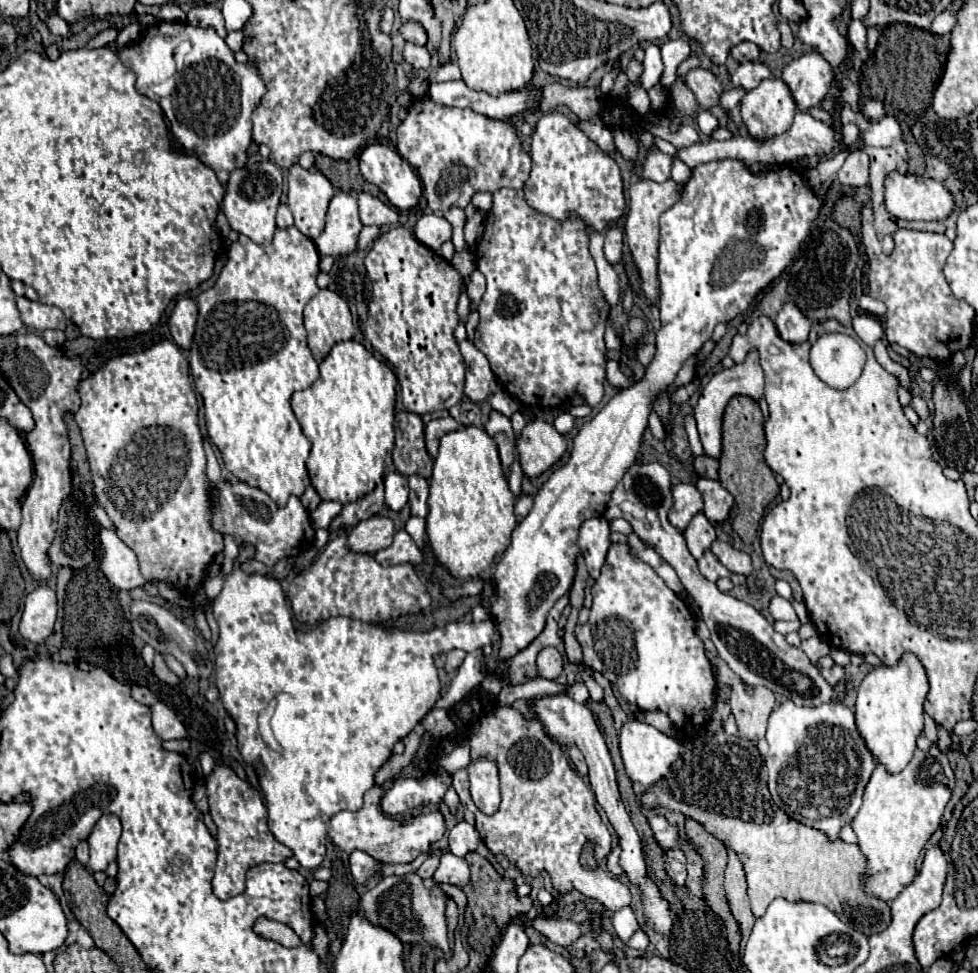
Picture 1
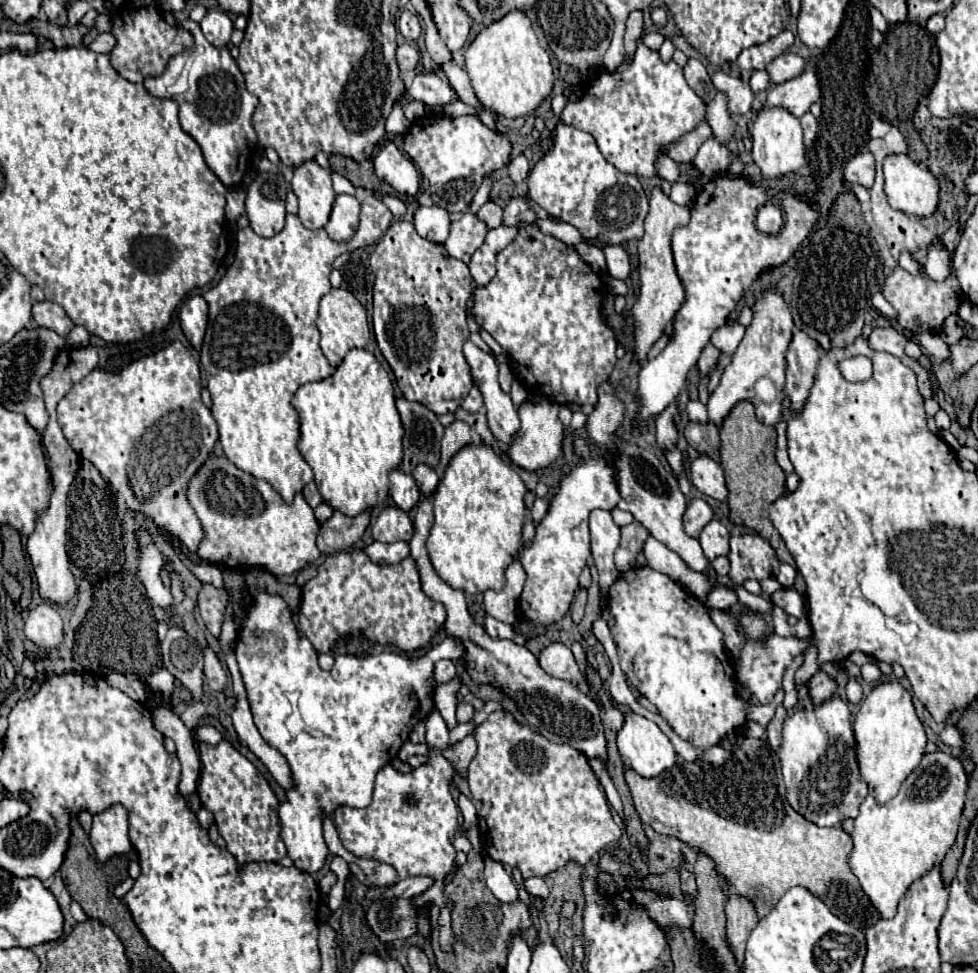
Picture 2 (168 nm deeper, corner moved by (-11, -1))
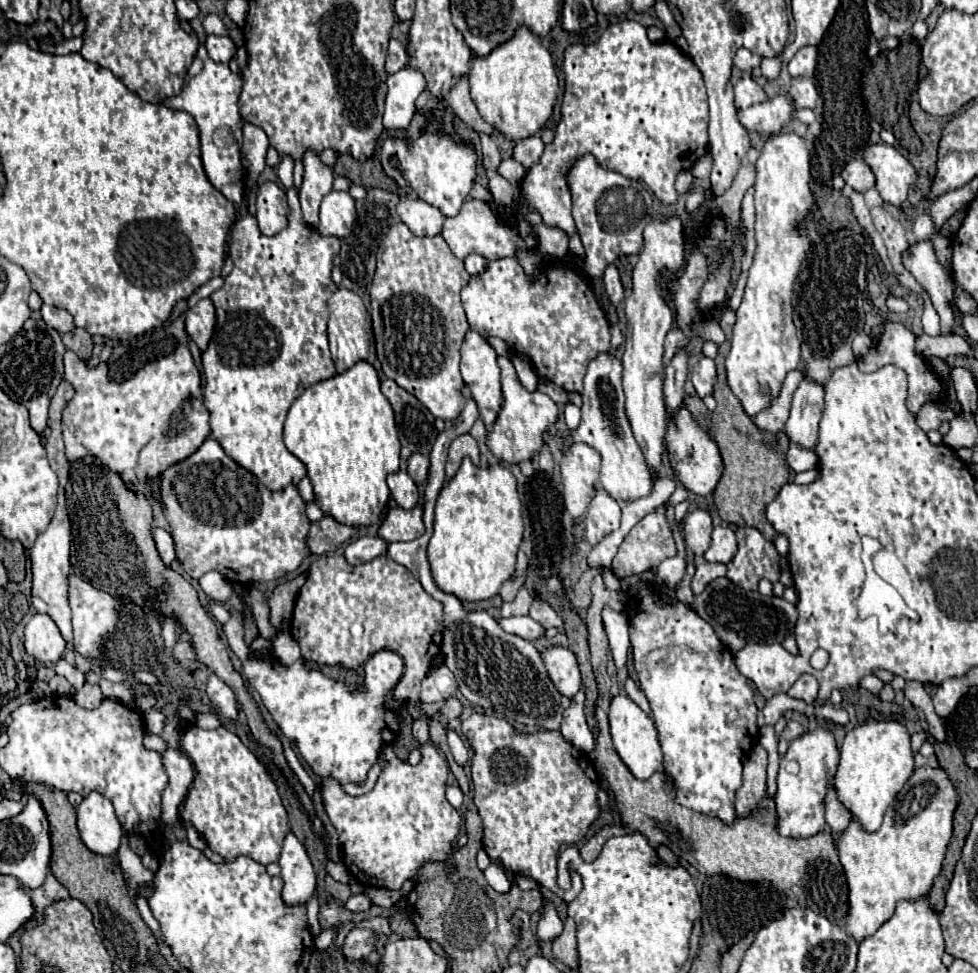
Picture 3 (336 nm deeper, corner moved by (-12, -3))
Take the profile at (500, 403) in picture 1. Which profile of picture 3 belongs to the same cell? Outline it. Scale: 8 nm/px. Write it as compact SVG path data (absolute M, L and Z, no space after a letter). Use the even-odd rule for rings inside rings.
M469 254L469 256L465 258L465 270L467 270L469 274L479 274L479 272L485 270L485 266L487 266L487 262L485 262L483 256Z

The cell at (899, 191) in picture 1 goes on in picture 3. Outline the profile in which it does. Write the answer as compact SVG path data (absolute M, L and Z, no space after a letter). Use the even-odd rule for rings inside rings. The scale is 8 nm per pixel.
M869 144L863 148L863 162L875 174L875 188L881 198L899 206L907 198L907 188L915 182L917 174L911 162L889 144Z

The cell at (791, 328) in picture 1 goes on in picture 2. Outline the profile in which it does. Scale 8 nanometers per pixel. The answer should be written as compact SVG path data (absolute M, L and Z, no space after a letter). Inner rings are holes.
M794 328L786 354L786 394L792 402L792 414L796 414L808 398L820 356L822 350L816 346L816 340L808 338L808 334L804 334L800 328Z

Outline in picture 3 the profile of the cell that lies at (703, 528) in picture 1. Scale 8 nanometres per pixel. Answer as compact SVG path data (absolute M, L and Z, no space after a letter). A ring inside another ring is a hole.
M717 526L713 530L713 540L709 550L705 552L705 560L707 562L719 562L719 564L727 564L737 552L737 540L735 540L735 532L727 526Z

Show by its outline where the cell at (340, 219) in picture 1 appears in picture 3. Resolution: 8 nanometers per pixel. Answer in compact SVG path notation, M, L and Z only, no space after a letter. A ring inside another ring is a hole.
M329 192L321 202L321 222L317 230L323 236L345 238L355 222L355 200L349 192Z

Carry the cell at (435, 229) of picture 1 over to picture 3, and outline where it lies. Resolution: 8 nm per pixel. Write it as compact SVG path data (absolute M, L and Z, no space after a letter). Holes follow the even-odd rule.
M401 198L401 202L397 204L397 214L415 236L441 234L441 226L445 220L445 216L437 208L419 198Z

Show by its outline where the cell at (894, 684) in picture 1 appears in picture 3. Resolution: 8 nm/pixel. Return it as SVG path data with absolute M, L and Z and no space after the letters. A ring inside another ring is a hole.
M871 720L849 730L841 746L839 766L835 772L835 792L839 802L849 810L851 820L865 832L879 830L887 806L913 774L913 752L909 732L895 720Z

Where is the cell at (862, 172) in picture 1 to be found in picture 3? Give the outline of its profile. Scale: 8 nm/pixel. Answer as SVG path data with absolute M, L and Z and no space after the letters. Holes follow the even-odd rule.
M853 158L845 164L843 172L841 172L843 180L857 192L867 192L869 188L875 186L875 176L871 172L871 168L861 160L861 158Z

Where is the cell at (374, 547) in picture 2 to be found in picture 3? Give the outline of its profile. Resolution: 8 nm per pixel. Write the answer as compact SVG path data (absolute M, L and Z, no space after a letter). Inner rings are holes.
M365 536L365 538L357 538L353 542L349 542L345 546L345 560L353 566L357 564L365 564L381 554L385 554L385 548L387 548L387 542L381 540L381 538L371 538L371 536Z

